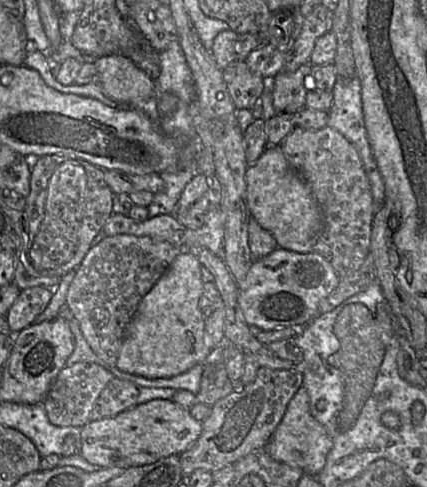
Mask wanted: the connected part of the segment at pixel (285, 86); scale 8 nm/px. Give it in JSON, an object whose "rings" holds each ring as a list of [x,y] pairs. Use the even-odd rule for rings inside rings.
{"rings":[[[306,63],[294,72],[280,72],[271,80],[276,115],[296,113],[305,107],[308,91],[304,86],[304,78],[309,75],[311,66]]]}

